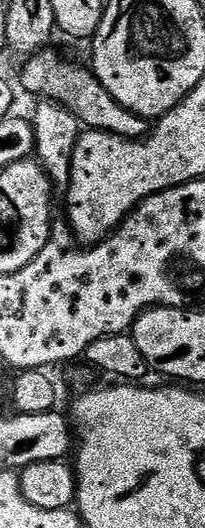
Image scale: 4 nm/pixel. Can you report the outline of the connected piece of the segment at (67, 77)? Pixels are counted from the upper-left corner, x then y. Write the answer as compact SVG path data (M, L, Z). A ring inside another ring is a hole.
M42 50L25 62L28 64L25 65L24 72L20 75L19 86L21 88L24 86L32 95L44 95L40 97L67 107L85 128L94 131L109 131L127 139L142 139L149 134L149 120L130 113L130 109L118 105L114 97L110 97L108 90L97 81L91 70L84 68L83 71L78 64L63 59L58 52L52 50Z

